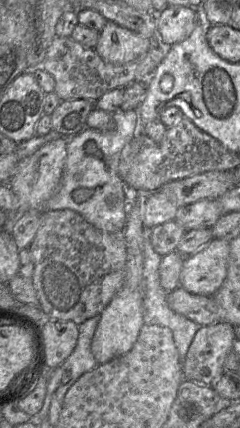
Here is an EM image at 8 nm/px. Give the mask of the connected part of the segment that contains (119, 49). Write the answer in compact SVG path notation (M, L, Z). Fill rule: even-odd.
M108 21L99 32L95 50L105 61L126 64L146 54L151 46L152 40Z

